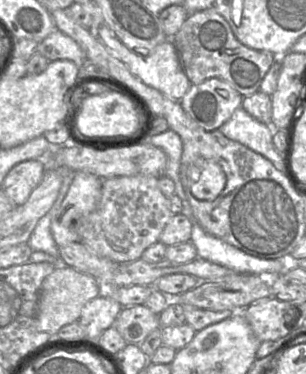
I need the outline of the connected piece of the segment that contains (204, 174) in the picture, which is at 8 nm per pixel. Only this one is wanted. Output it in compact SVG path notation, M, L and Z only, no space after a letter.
M197 159L190 166L190 189L195 198L201 201L214 200L225 185L225 173L217 162Z

